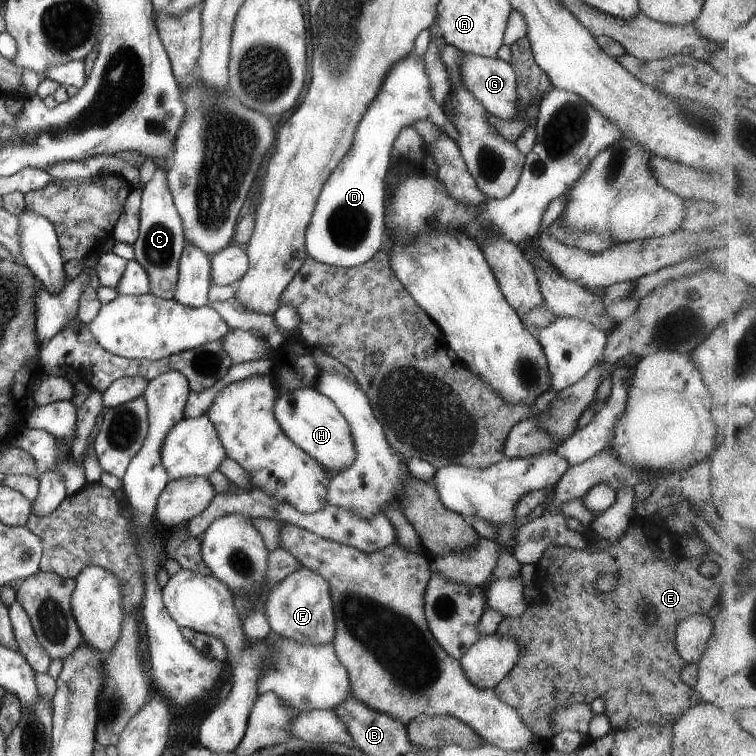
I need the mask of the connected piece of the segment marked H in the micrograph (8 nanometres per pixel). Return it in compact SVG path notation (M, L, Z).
M302 387L279 393L273 402L272 414L281 433L331 474L337 474L353 463L355 454L347 422L339 410L313 388Z

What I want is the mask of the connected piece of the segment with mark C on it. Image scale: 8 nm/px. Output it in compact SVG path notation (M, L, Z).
M157 166L153 175L142 188L138 236L132 245L134 260L148 275L150 293L156 298L165 300L172 299L178 276L178 261L186 242L182 234L182 223L168 188L166 172L167 167Z

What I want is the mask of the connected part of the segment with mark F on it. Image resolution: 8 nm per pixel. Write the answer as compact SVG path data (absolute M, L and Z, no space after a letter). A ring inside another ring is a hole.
M302 565L270 589L266 594L262 612L270 631L275 635L310 645L332 643L334 604L329 584L325 578Z

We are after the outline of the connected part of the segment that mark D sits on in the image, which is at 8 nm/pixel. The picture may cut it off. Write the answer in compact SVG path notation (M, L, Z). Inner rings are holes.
M409 54L390 67L381 89L357 124L351 149L323 184L304 235L306 257L333 267L355 267L383 248L386 177L391 168L392 145L404 127L420 119L435 123L456 142L456 131L446 112L431 99L422 58Z

